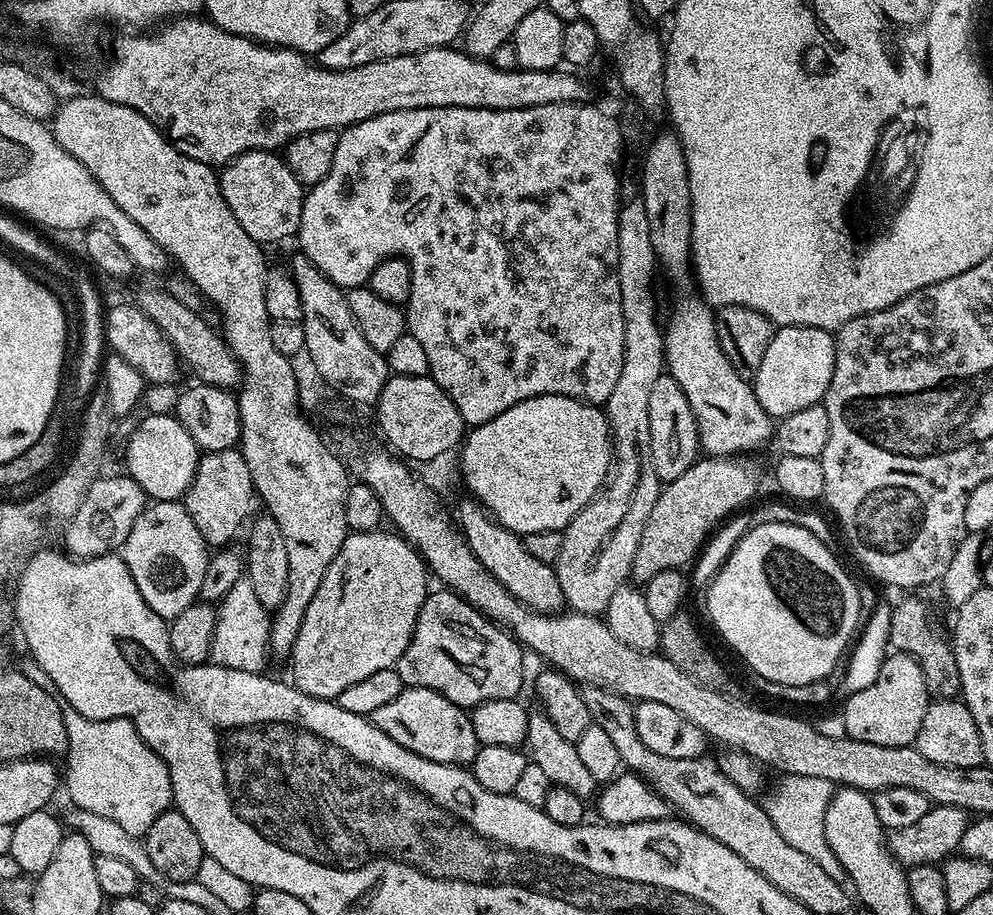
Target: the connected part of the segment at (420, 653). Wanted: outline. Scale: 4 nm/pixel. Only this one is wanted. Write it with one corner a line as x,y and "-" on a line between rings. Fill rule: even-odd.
451,590
429,591
422,610
416,619
410,642
396,663
396,672
405,686
429,688
442,694
460,708
471,710
487,700
510,700
519,697
524,684
525,649
519,640
513,638
503,627
489,620
473,604
467,604
462,597

